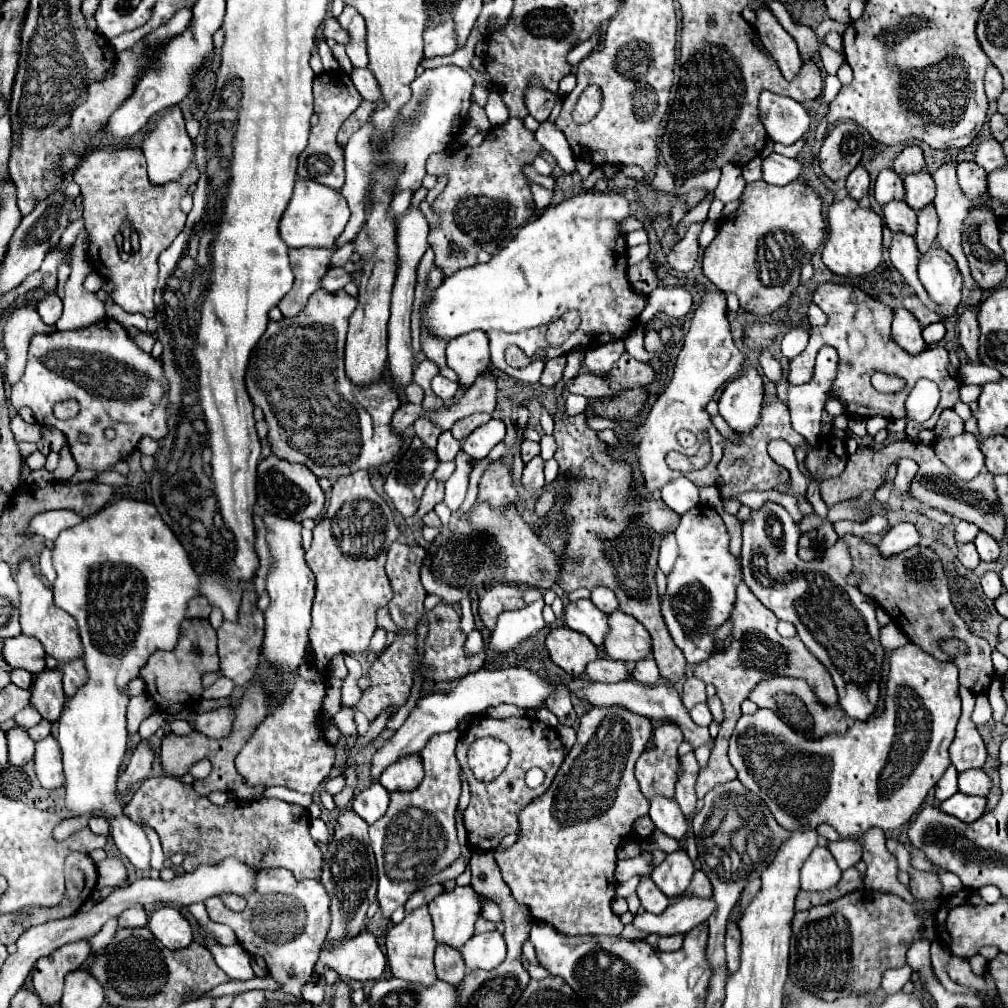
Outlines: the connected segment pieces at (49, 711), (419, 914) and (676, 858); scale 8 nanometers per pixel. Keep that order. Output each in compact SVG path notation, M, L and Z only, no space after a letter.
M43 670L33 676L31 684L31 706L49 720L57 722L65 706L65 692L61 686L61 670Z
M427 906L417 908L409 916L403 918L401 924L393 926L385 934L385 948L387 948L387 962L391 968L391 974L395 978L407 980L407 982L419 982L423 986L433 986L437 976L433 968L433 952L435 952L435 938L433 938L433 924L431 916L427 912Z
M681 850L681 852L669 854L665 862L655 866L655 870L651 872L651 878L665 892L665 896L675 898L687 890L687 884L691 882L693 872L695 868L691 858L687 856L685 850Z

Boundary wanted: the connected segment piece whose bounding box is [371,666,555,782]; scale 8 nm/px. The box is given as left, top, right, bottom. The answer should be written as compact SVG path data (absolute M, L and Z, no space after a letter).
M481 668L477 672L469 672L465 678L459 680L455 688L451 688L447 694L429 694L425 698L419 698L411 714L407 716L405 724L375 752L371 760L371 782L377 782L381 772L389 766L399 762L401 758L409 754L419 754L427 740L433 734L449 732L459 726L459 720L465 716L477 716L483 714L491 706L499 704L515 704L519 708L535 710L541 706L551 694L555 692L555 684L547 678L543 678L537 672L531 672L527 668L507 668L507 670L487 670Z

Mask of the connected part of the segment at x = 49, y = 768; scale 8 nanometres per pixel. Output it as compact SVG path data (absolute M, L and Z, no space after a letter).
M47 736L41 742L37 742L33 762L35 762L35 774L43 788L53 790L63 786L61 754L59 754L59 744L55 742L53 736Z

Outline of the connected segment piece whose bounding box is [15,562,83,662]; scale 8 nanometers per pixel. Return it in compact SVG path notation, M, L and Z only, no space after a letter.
M19 562L19 570L15 574L15 580L17 580L19 592L21 592L19 612L21 612L21 628L23 628L23 634L37 638L43 644L45 652L49 656L53 656L57 662L71 662L75 658L81 658L83 656L83 650L81 650L81 638L79 638L77 622L67 612L55 608L51 588L47 588L37 578L37 574L33 570L23 570L23 562Z

